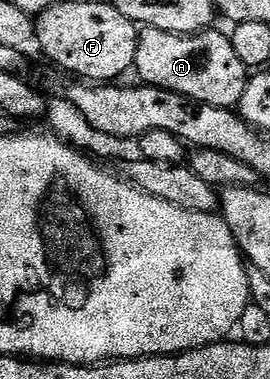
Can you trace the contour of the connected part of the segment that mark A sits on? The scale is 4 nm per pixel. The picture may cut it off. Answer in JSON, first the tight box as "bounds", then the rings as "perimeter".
{"bounds":[134,28,248,109],"perimeter":[[[142,28],[134,68],[143,85],[163,88],[197,100],[199,104],[233,109],[246,90],[248,70],[224,31],[207,30],[194,36],[177,36],[164,30]]]}

